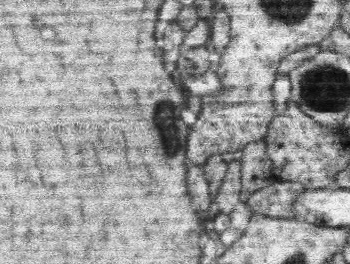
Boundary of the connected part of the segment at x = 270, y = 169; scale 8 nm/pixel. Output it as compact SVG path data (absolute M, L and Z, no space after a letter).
M265 139L246 144L240 158L241 188L243 192L255 192L282 180L273 178L279 174L273 161L267 156Z

